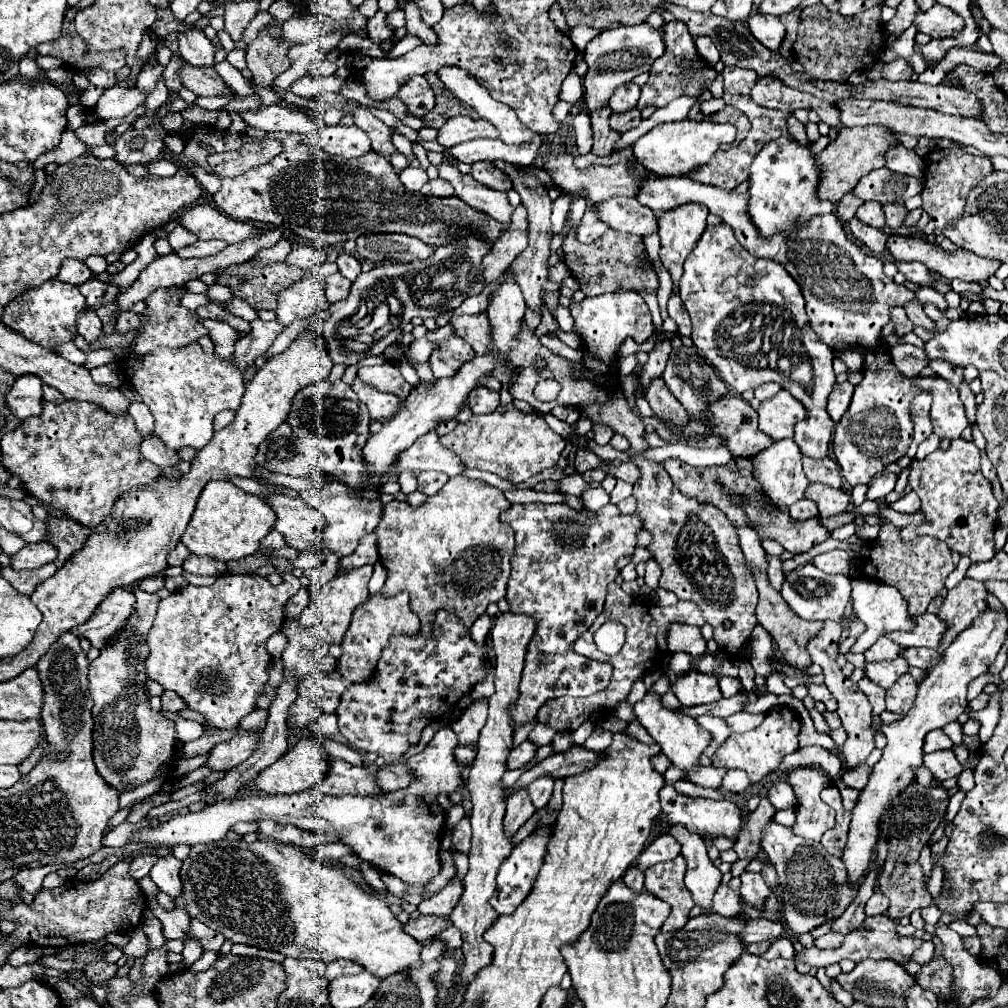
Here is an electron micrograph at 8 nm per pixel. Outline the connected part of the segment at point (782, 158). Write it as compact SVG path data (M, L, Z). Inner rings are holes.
M782 138L766 144L762 152L754 158L750 166L750 204L748 212L762 232L762 236L772 236L796 228L800 222L806 222L810 216L826 214L834 210L832 202L822 202L816 196L820 170L816 158L810 152L810 144L804 148L796 140Z

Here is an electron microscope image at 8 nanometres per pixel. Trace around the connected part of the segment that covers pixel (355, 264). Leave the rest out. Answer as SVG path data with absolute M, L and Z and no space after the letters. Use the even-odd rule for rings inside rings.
M342 252L338 258L336 258L336 264L338 264L338 270L342 276L346 276L348 280L356 280L356 276L360 274L360 262L348 254L348 252Z

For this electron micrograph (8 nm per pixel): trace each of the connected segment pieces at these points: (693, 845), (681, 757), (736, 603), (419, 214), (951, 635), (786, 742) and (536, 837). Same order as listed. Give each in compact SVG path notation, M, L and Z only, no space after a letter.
M670 828L670 834L682 844L682 856L686 856L688 870L684 884L692 894L692 900L706 912L712 912L712 896L720 886L722 872L712 864L706 854L706 844L698 834L686 832L686 828Z
M648 690L644 694L644 698L634 704L634 716L636 716L636 722L640 726L644 726L646 732L654 738L654 742L660 744L662 752L672 760L674 766L678 766L682 770L690 770L692 766L700 764L698 760L700 760L700 754L706 748L708 740L710 740L710 734L706 734L702 728L698 728L698 722L694 718L684 716L676 710L664 708L658 694L652 690Z
M634 458L634 464L640 468L634 496L638 500L638 512L642 512L644 528L652 534L648 548L662 568L660 588L674 592L678 600L696 602L704 620L714 628L718 648L728 656L740 654L758 624L754 616L758 590L740 550L736 528L718 508L696 500L684 502L682 492L674 488L662 464L644 458Z
M284 134L284 150L272 158L272 162L248 170L238 178L222 178L222 190L216 192L216 204L234 220L254 220L274 224L278 228L288 228L294 234L324 246L340 246L346 240L356 240L362 236L362 232L406 232L430 246L446 244L446 240L450 240L450 228L458 226L482 228L490 240L496 240L498 234L506 232L504 224L496 224L496 220L490 220L484 212L476 212L458 200L458 196L434 198L422 196L420 192L406 192L388 158L380 156L378 152L368 152L360 158L330 156L320 148L304 142L300 134Z
M964 578L958 586L954 586L942 602L942 608L938 610L938 618L946 624L946 632L940 640L940 646L936 648L938 654L942 654L952 640L968 628L968 624L986 610L986 588L984 582Z
M776 706L764 716L764 722L756 726L752 732L730 734L730 738L714 752L712 766L740 768L748 774L750 782L756 784L768 774L772 774L786 754L798 750L798 732L800 732L800 720L796 718L796 714L788 706Z
M540 828L534 830L526 840L522 840L512 854L502 862L502 868L498 872L498 890L494 892L494 896L490 898L490 906L498 912L498 914L512 914L518 904L522 904L522 900L530 894L532 886L534 886L534 878L538 876L540 868L542 868L542 860L546 856L546 844L552 836L552 828Z

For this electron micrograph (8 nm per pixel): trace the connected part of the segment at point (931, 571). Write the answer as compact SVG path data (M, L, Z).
M892 524L880 526L878 538L872 540L870 544L868 544L870 564L858 562L858 572L862 572L864 576L880 584L898 588L902 598L908 602L910 616L920 616L922 612L926 612L926 606L930 604L930 600L938 596L938 592L944 588L946 576L954 570L950 548L944 542L934 540L930 536L920 536L918 540L904 544L904 540L898 536L898 528L894 528Z

